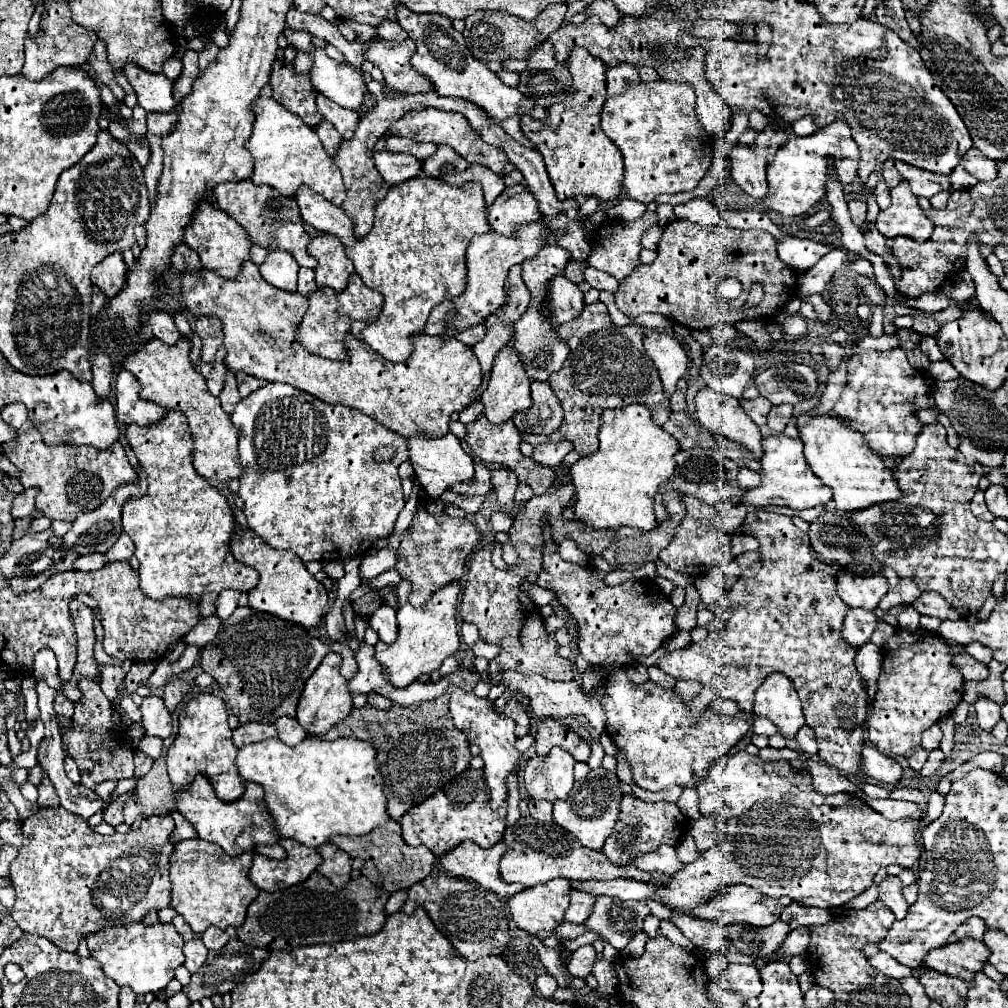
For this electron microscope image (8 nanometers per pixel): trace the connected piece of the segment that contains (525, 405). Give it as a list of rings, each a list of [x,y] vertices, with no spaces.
[[[505,345],[493,363],[489,387],[481,395],[487,421],[501,425],[507,423],[515,413],[529,409],[529,385],[531,381],[521,363],[517,363],[517,355],[513,355],[513,351],[509,351]]]

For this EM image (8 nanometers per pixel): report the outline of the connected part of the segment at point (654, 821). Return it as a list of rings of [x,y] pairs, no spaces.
[[[625,795],[617,819],[617,827],[613,829],[613,835],[605,841],[605,855],[613,859],[613,863],[627,865],[633,855],[643,855],[645,851],[653,851],[653,847],[659,845],[679,845],[681,837],[687,833],[687,817],[679,811],[675,803],[647,803],[633,795]]]

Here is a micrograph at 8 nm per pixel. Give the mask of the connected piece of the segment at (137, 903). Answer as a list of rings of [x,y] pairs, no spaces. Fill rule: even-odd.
[[[45,807],[25,819],[21,829],[23,845],[19,847],[19,855],[9,865],[9,879],[16,894],[11,915],[25,933],[41,935],[65,951],[77,951],[81,937],[107,925],[143,921],[149,911],[159,911],[171,901],[169,859],[175,847],[171,843],[175,823],[169,815],[147,817],[137,829],[131,829],[125,835],[113,833],[105,837],[89,829],[85,819],[65,811],[63,807]]]

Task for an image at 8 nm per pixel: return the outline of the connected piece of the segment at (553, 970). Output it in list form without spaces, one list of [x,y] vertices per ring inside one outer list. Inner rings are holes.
[[[531,935],[531,943],[537,950],[540,960],[548,973],[556,979],[558,986],[561,988],[569,987],[571,976],[566,971],[565,967],[561,965],[559,952],[545,947],[542,940],[535,935]]]

